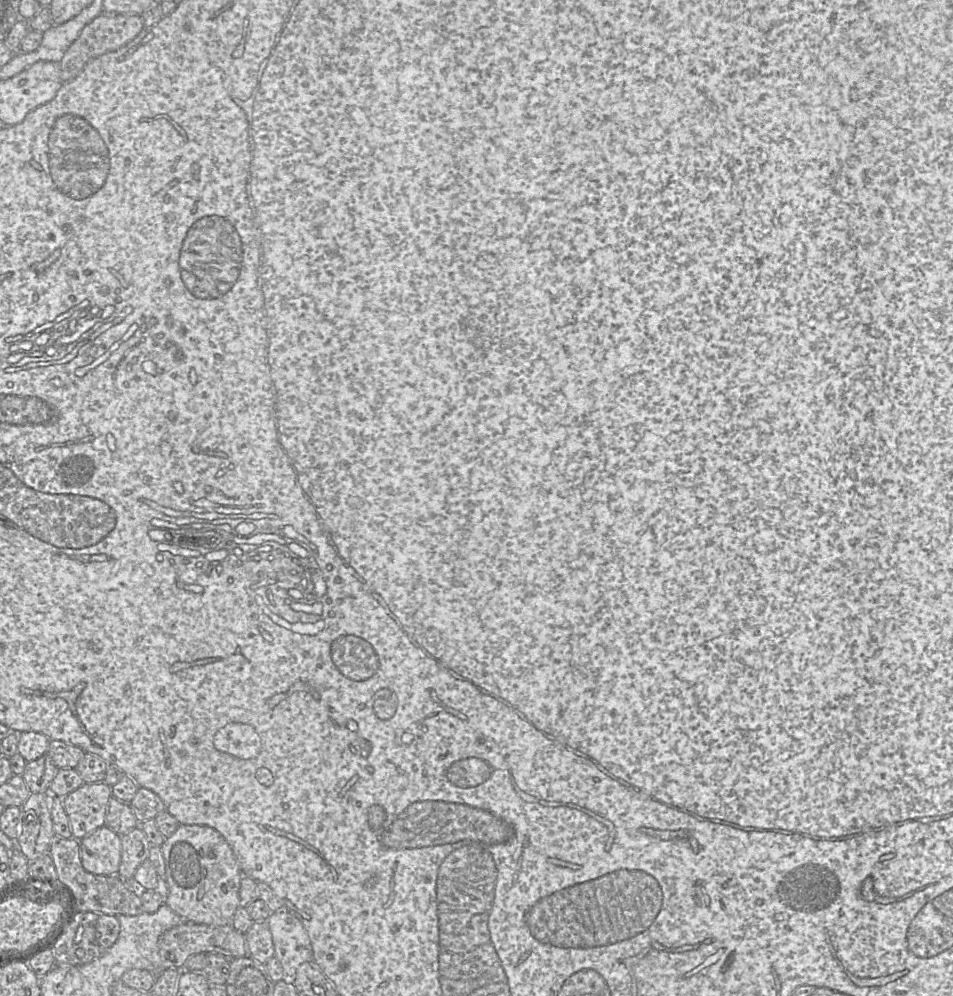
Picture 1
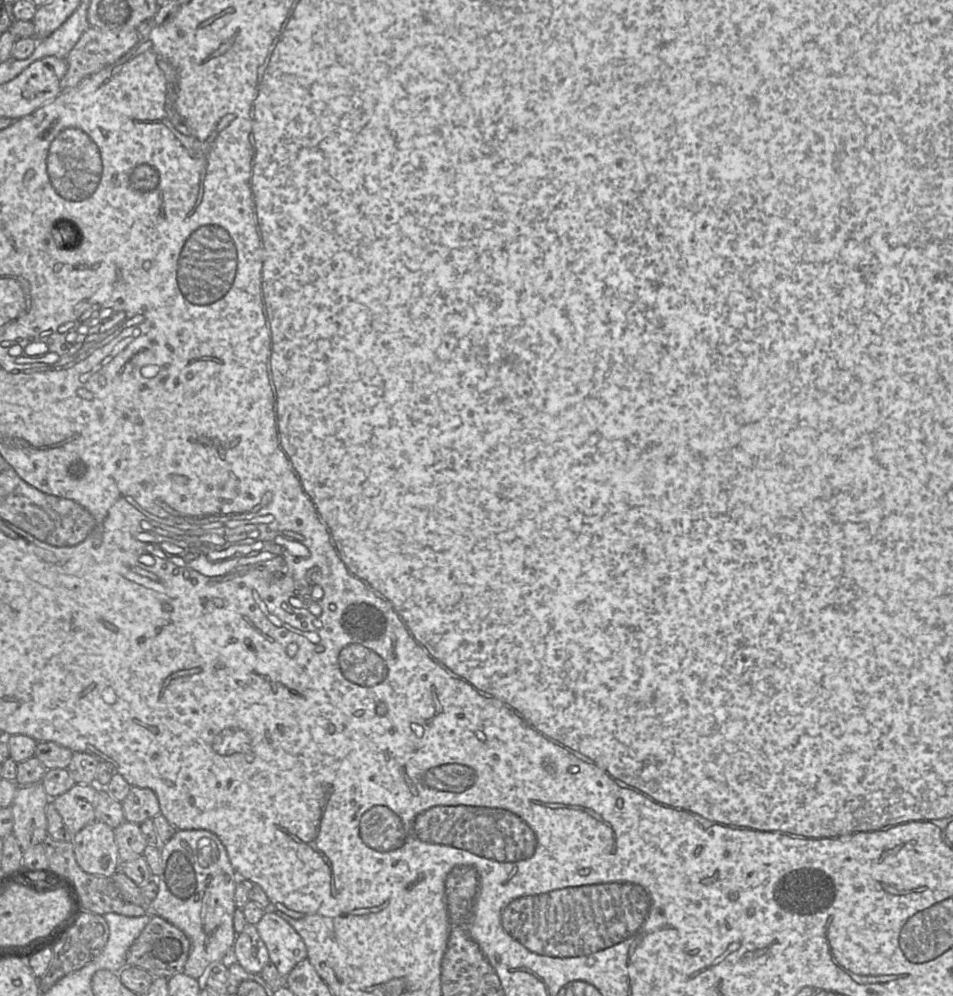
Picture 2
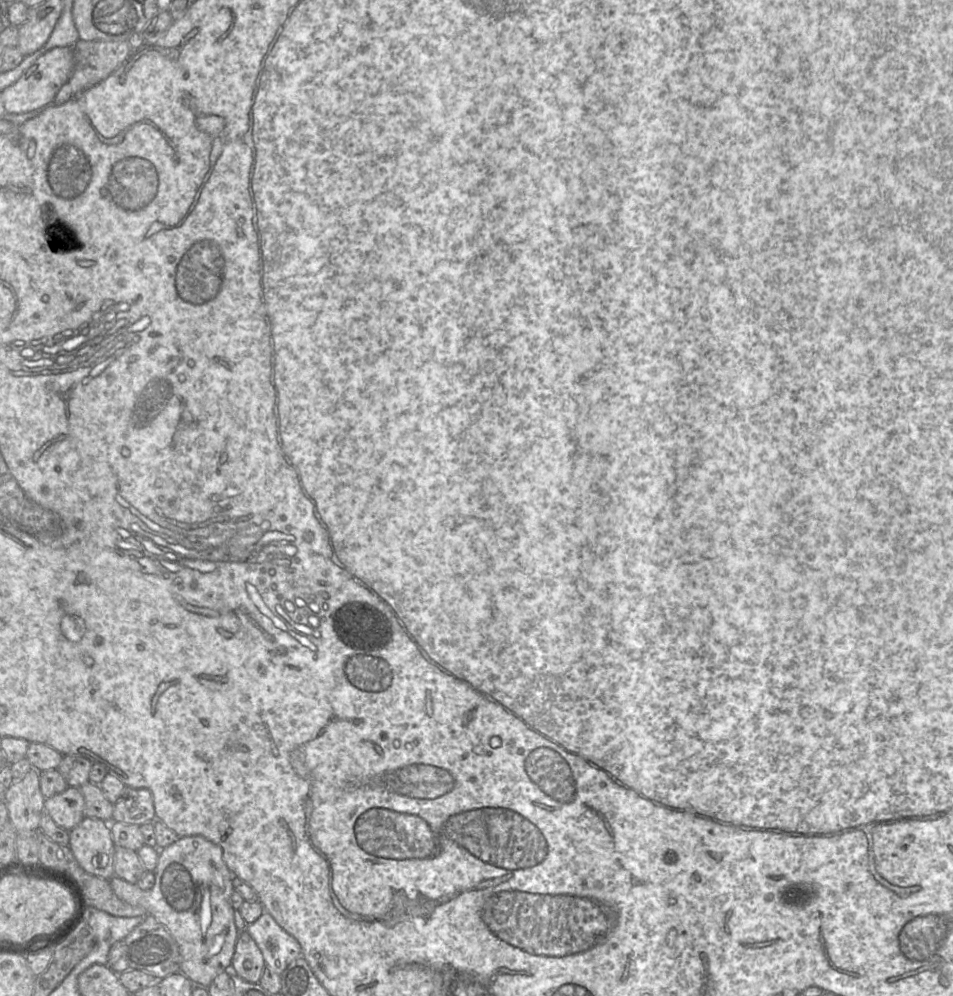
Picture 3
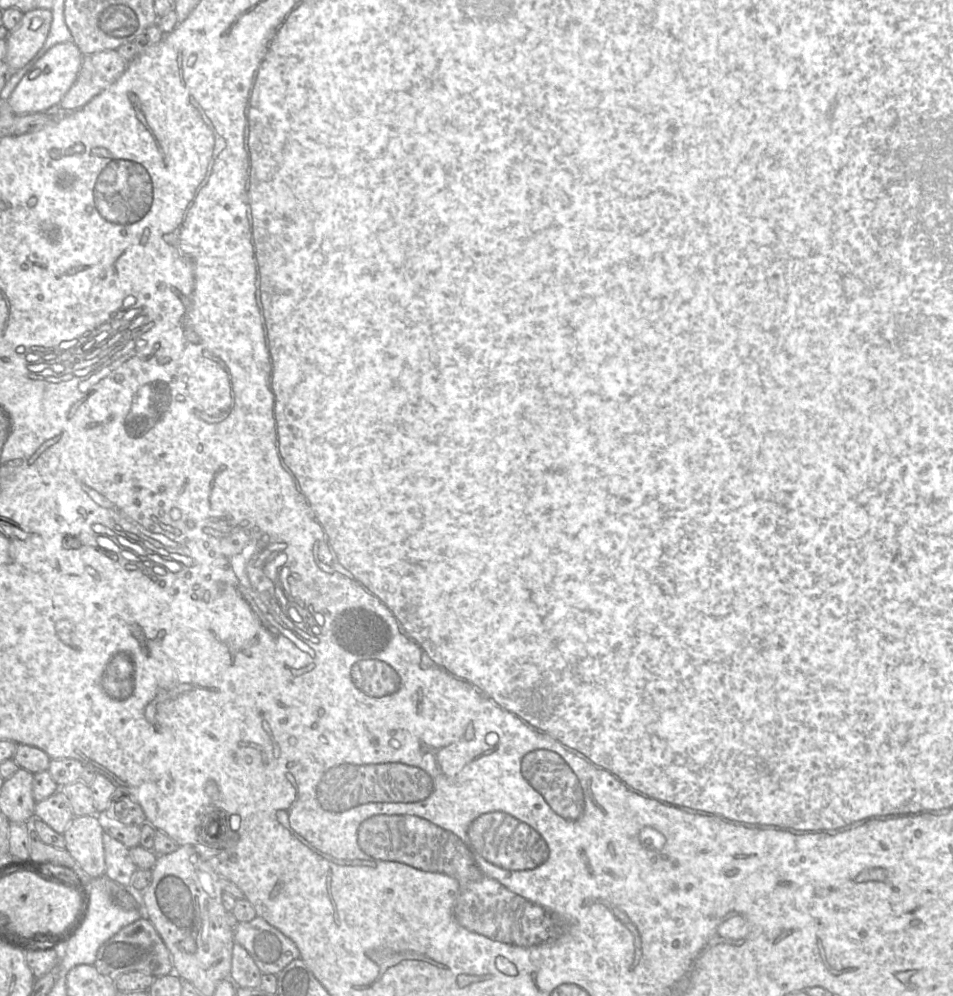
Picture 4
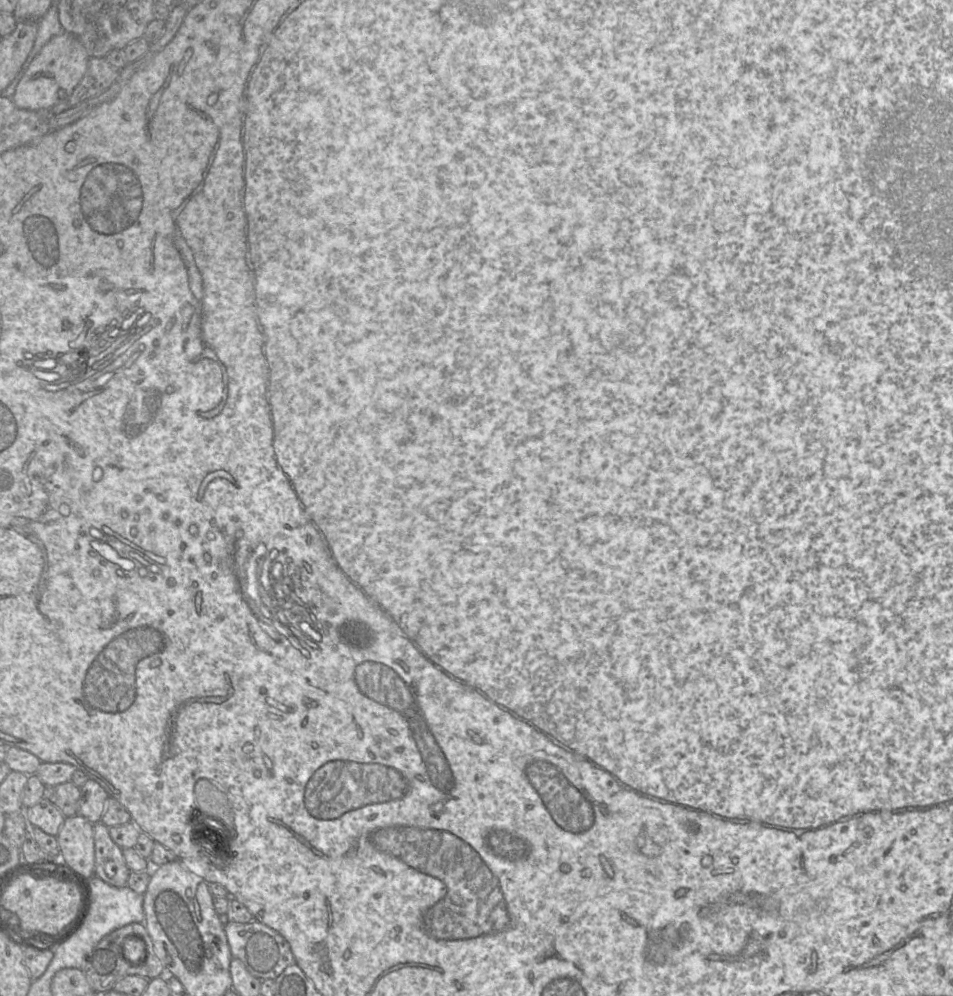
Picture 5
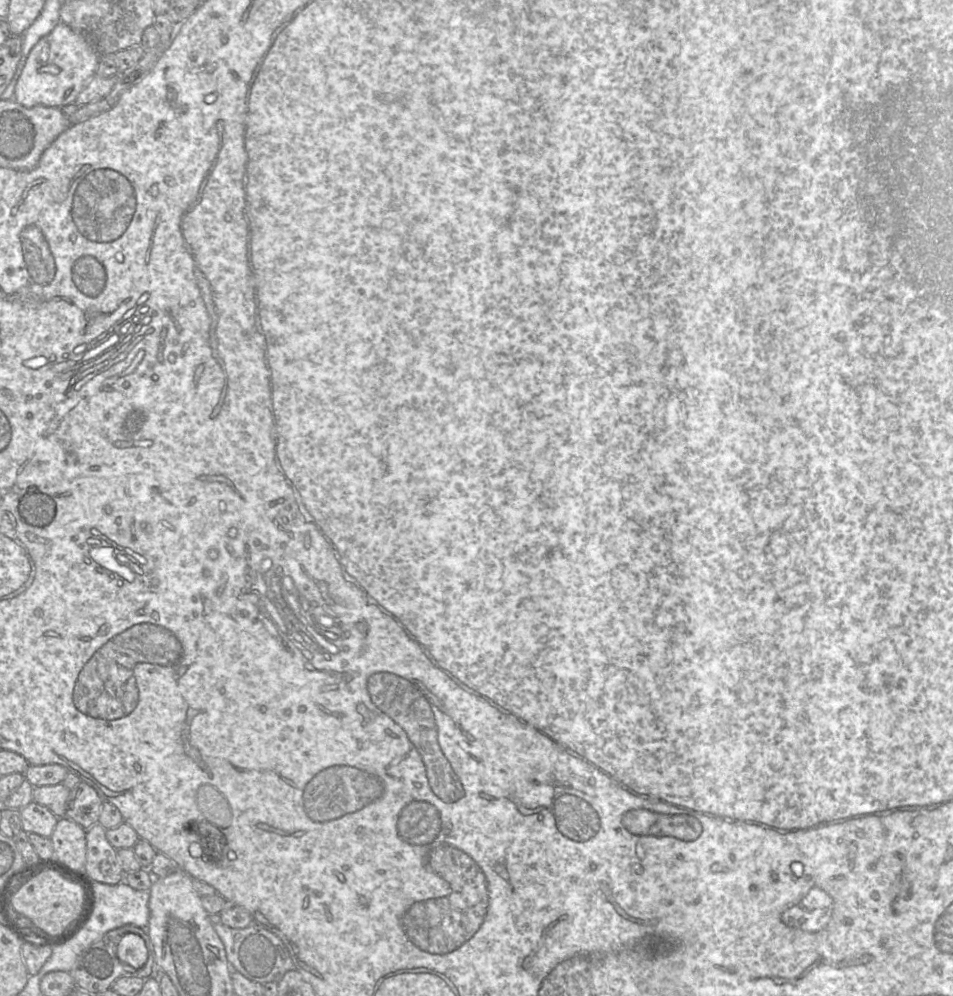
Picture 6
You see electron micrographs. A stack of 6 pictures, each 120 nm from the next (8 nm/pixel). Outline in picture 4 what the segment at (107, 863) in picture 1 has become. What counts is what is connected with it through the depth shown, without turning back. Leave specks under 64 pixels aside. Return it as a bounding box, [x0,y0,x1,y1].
[63,814,105,878]

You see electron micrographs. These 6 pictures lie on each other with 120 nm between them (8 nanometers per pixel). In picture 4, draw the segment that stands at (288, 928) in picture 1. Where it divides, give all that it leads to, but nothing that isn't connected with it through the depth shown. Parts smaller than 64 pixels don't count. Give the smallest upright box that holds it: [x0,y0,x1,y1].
[234,916,300,975]

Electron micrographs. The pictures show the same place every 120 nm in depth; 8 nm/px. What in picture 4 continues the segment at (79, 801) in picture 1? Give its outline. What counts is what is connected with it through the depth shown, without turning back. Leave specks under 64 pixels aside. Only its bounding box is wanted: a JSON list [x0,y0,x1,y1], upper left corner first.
[34,790,74,834]

